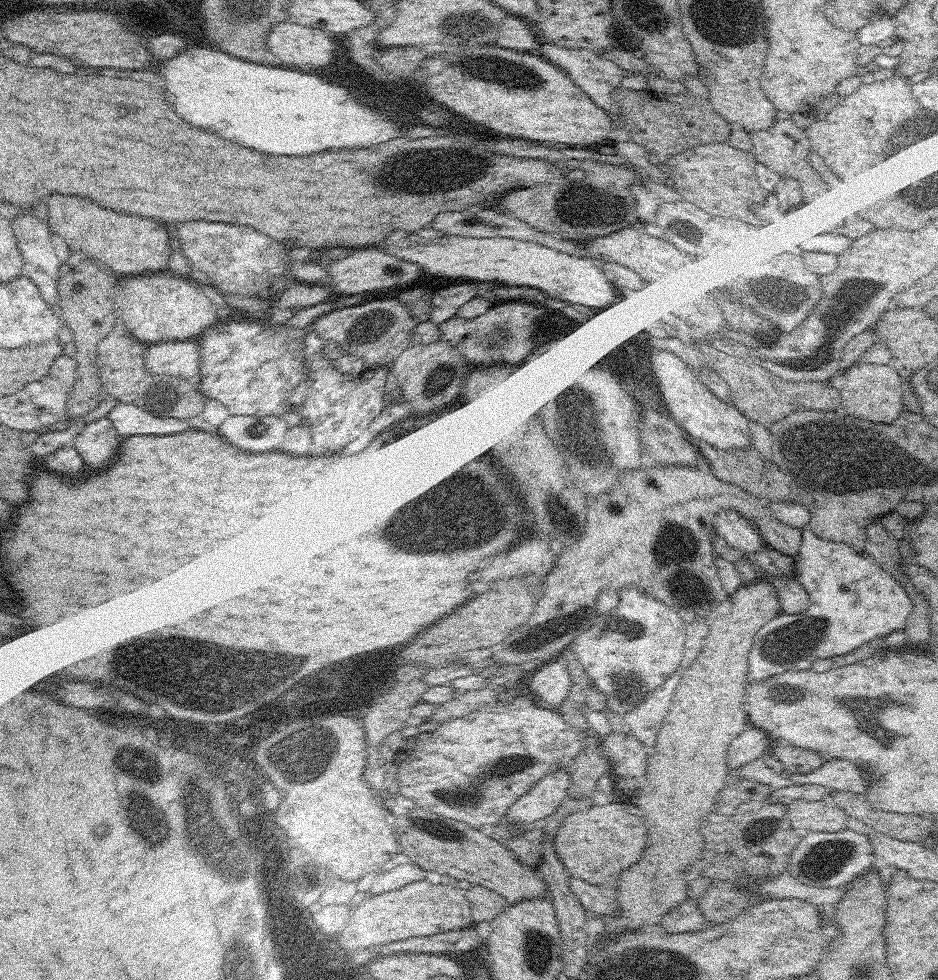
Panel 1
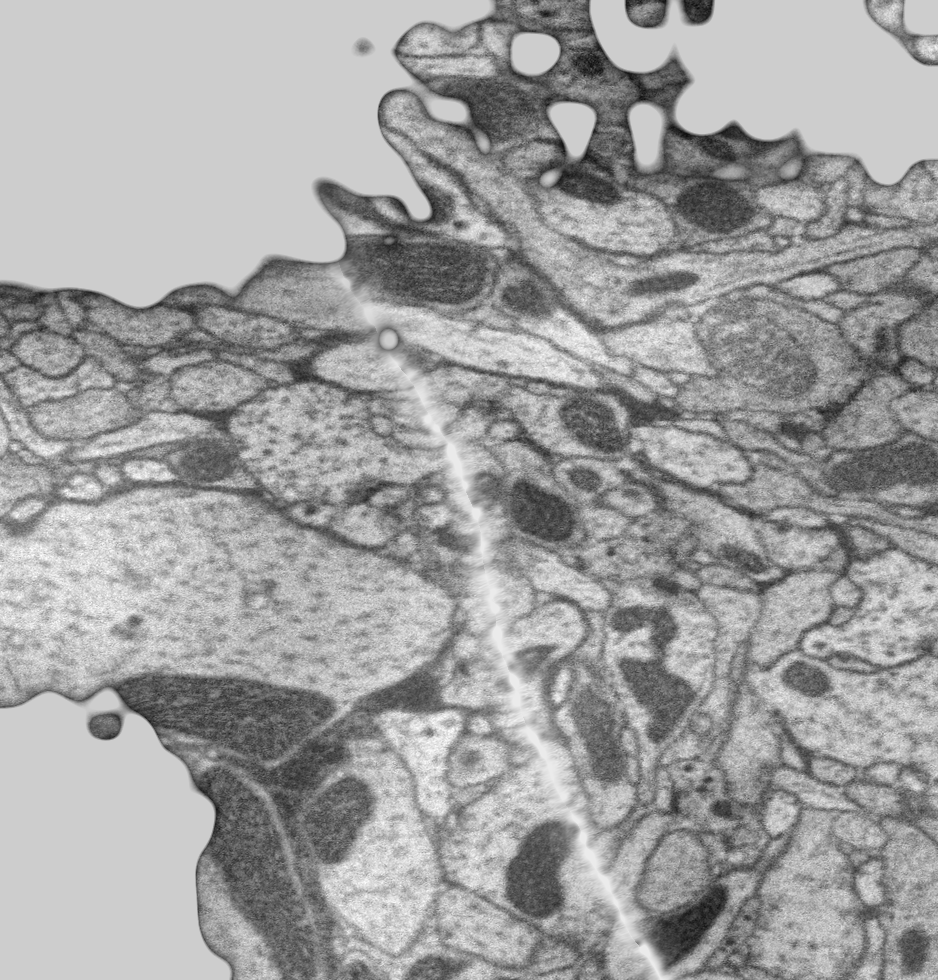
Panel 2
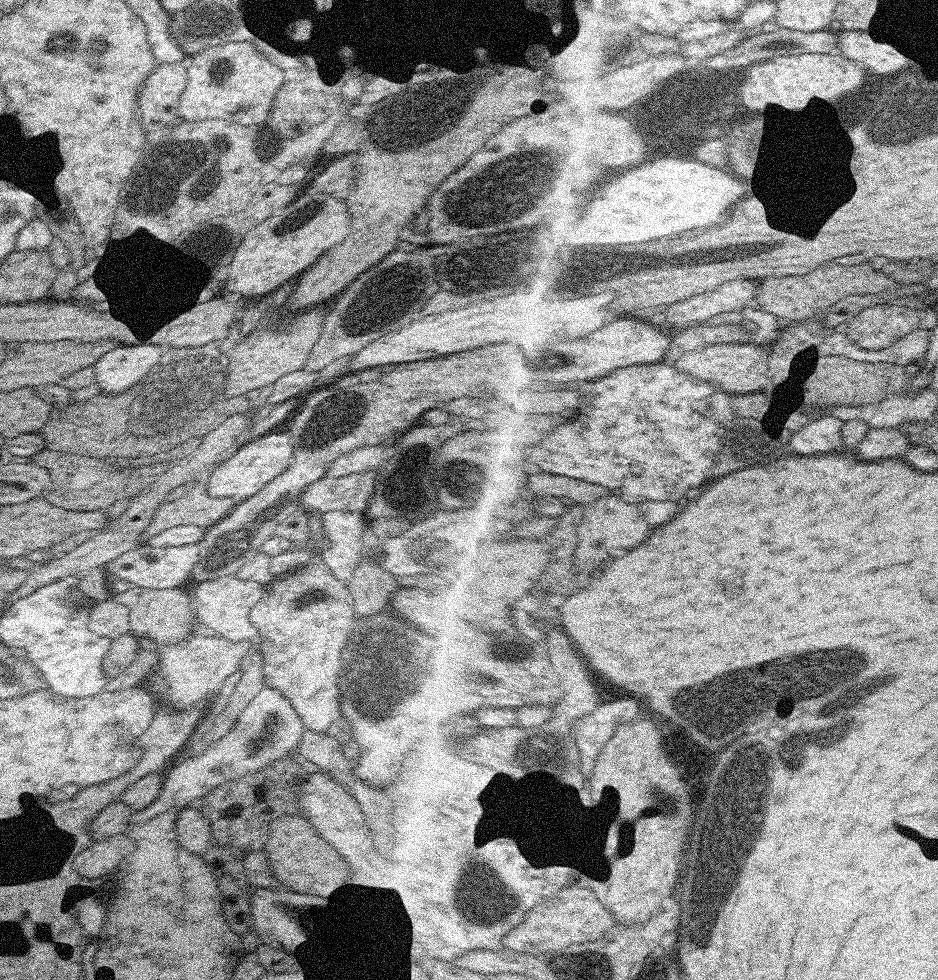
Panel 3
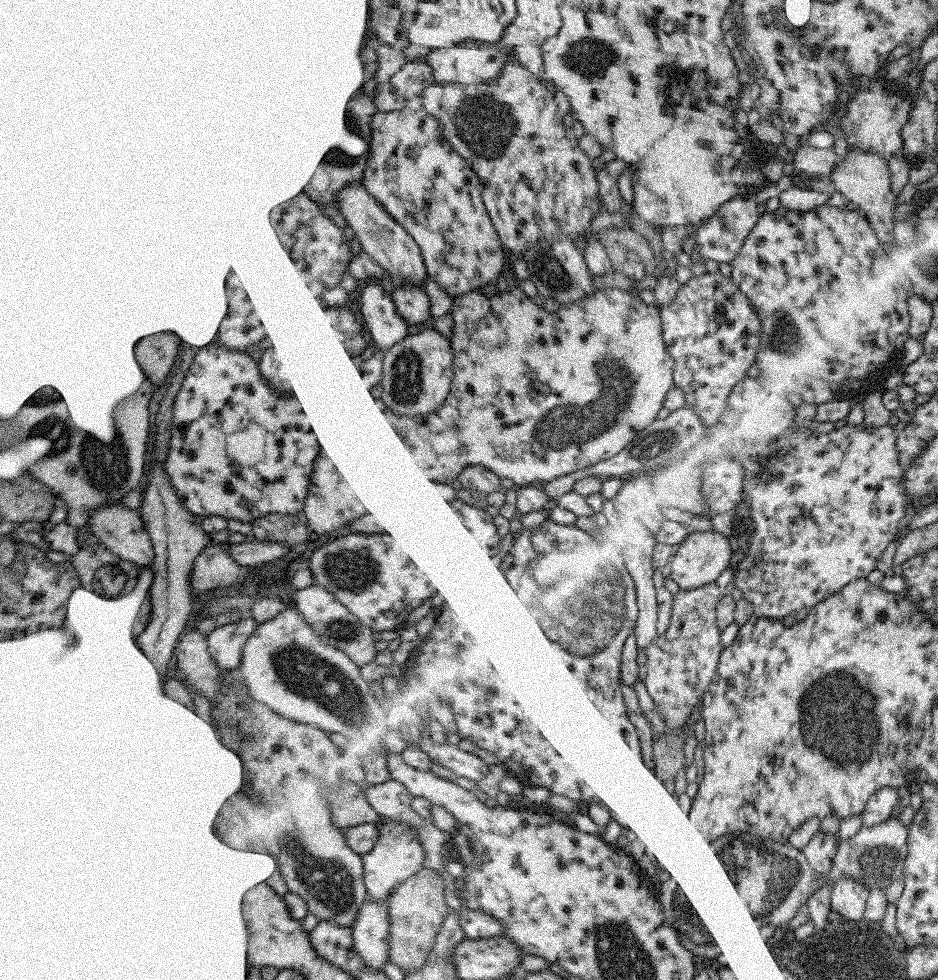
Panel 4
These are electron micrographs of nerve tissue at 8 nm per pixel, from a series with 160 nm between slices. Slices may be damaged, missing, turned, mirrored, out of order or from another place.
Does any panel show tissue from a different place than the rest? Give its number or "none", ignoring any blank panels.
4

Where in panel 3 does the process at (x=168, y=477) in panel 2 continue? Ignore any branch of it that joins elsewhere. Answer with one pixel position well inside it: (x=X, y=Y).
(x=824, y=435)

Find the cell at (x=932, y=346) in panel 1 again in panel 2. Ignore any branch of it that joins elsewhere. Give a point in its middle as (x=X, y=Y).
(x=936, y=341)

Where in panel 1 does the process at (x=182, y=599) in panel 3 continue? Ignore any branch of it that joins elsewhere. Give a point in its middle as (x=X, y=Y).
(x=704, y=718)

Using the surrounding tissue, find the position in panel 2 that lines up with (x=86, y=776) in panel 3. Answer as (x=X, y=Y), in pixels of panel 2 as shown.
(x=873, y=754)

